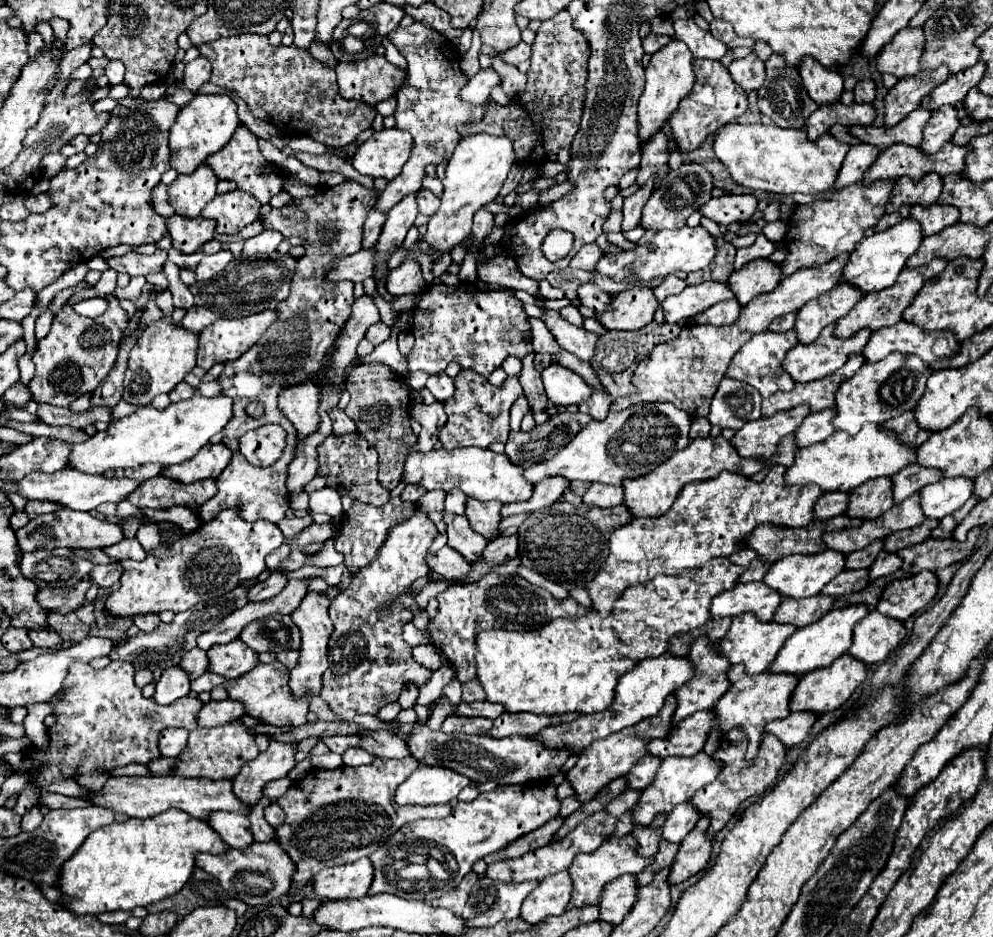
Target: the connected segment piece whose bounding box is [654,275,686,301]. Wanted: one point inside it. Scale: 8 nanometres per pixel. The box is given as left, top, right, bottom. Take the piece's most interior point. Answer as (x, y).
(672, 285)

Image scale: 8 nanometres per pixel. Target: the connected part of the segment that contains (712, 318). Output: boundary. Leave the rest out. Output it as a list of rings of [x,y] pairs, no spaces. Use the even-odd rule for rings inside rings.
[[[736,299],[716,303],[714,307],[706,309],[704,313],[694,317],[694,323],[708,323],[708,325],[730,325],[738,319],[742,305]]]

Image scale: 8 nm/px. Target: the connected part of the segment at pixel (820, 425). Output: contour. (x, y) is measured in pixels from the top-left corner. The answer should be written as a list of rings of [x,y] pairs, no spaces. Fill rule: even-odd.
[[[824,409],[824,411],[816,411],[810,413],[804,423],[796,429],[796,441],[800,447],[808,447],[814,443],[820,443],[824,439],[828,439],[836,429],[834,429],[834,421],[836,419],[836,409]]]

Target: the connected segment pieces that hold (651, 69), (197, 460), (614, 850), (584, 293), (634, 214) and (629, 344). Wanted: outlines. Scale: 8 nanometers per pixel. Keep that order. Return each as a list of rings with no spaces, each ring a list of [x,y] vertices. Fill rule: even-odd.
[[[672,39],[664,49],[656,51],[646,67],[646,87],[640,97],[638,105],[638,121],[640,121],[640,141],[648,141],[656,131],[660,131],[666,125],[666,119],[676,111],[678,103],[692,91],[694,85],[694,69],[692,69],[692,51],[680,43],[678,39]]]
[[[208,443],[204,445],[204,449],[200,449],[196,457],[192,457],[192,461],[166,467],[162,475],[182,483],[192,483],[196,479],[216,479],[224,471],[230,459],[232,459],[232,451],[224,443],[218,445]]]
[[[628,833],[624,837],[612,837],[608,841],[604,841],[604,845],[600,845],[600,849],[596,849],[594,853],[580,853],[576,855],[574,863],[570,865],[568,873],[574,881],[574,889],[572,889],[572,899],[570,899],[570,907],[582,907],[582,905],[596,905],[600,903],[602,897],[602,889],[606,883],[630,873],[642,873],[648,865],[654,863],[654,857],[640,857],[638,855],[638,845],[634,841],[634,835]]]
[[[590,283],[588,285],[582,285],[578,289],[578,295],[580,295],[582,305],[594,309],[596,315],[598,313],[604,313],[604,309],[608,309],[610,303],[612,303],[612,297],[608,293],[604,293],[602,289],[598,289],[596,285],[590,285]]]
[[[648,181],[648,183],[646,183],[642,189],[638,189],[632,197],[624,199],[624,209],[622,209],[622,213],[624,213],[624,219],[622,219],[622,233],[634,229],[634,227],[640,223],[642,207],[646,205],[648,197],[652,195],[652,189],[654,189],[654,185],[652,185],[652,181]]]
[[[648,323],[644,329],[638,331],[608,331],[606,335],[602,335],[596,343],[596,357],[592,357],[592,367],[596,369],[602,385],[608,389],[608,395],[612,397],[612,401],[620,399],[620,397],[630,397],[632,393],[636,393],[636,387],[630,383],[630,373],[632,367],[644,359],[656,345],[666,343],[674,337],[678,337],[680,327],[674,323]],[[630,361],[630,365],[628,365]]]

